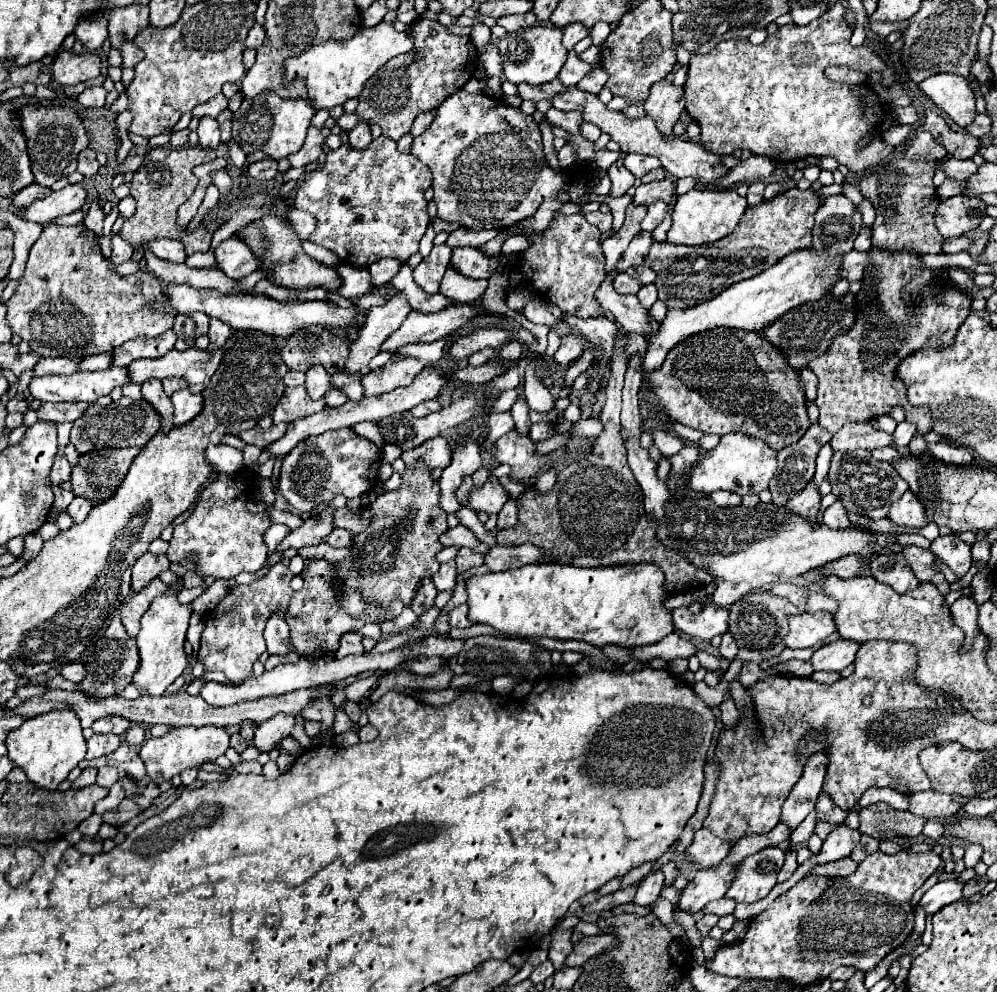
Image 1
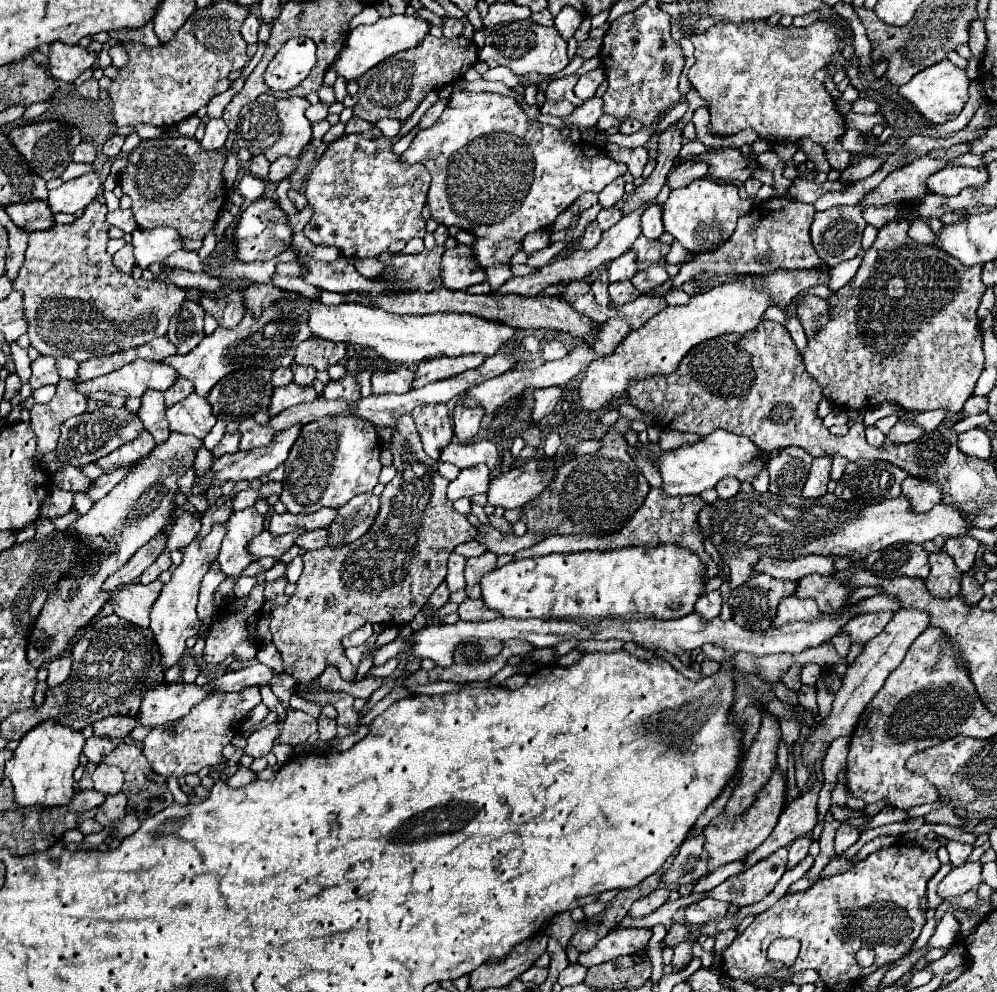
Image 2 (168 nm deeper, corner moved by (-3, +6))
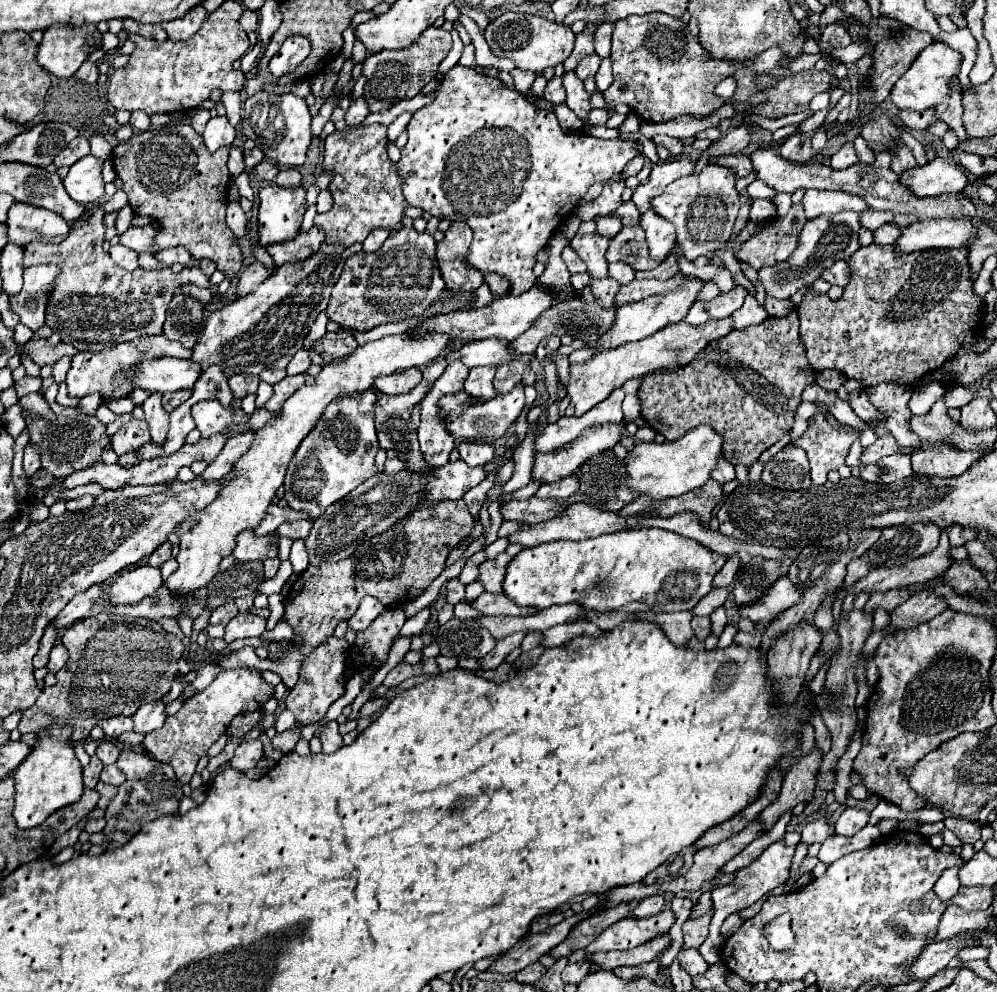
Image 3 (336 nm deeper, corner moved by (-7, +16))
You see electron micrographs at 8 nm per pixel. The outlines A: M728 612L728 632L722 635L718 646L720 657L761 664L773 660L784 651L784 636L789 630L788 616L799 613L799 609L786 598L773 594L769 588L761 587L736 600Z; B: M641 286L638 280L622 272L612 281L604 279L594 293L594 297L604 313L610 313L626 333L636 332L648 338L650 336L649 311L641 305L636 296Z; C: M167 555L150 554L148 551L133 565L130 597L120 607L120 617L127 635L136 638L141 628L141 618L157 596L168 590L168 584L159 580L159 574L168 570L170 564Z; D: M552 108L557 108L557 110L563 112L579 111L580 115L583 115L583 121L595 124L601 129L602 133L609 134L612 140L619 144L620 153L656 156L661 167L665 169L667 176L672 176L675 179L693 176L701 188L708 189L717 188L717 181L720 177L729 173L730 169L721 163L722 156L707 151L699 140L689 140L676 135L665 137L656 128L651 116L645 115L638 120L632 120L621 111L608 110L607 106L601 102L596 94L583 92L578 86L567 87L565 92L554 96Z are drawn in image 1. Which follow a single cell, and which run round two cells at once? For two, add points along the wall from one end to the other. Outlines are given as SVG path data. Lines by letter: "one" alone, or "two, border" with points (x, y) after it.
A: two, border (728, 630), (738, 647), (737, 657)
B: two, border (612, 281), (612, 287), (618, 293), (635, 295)
C: two, border (158, 577), (154, 577), (138, 591), (132, 592)
D: one

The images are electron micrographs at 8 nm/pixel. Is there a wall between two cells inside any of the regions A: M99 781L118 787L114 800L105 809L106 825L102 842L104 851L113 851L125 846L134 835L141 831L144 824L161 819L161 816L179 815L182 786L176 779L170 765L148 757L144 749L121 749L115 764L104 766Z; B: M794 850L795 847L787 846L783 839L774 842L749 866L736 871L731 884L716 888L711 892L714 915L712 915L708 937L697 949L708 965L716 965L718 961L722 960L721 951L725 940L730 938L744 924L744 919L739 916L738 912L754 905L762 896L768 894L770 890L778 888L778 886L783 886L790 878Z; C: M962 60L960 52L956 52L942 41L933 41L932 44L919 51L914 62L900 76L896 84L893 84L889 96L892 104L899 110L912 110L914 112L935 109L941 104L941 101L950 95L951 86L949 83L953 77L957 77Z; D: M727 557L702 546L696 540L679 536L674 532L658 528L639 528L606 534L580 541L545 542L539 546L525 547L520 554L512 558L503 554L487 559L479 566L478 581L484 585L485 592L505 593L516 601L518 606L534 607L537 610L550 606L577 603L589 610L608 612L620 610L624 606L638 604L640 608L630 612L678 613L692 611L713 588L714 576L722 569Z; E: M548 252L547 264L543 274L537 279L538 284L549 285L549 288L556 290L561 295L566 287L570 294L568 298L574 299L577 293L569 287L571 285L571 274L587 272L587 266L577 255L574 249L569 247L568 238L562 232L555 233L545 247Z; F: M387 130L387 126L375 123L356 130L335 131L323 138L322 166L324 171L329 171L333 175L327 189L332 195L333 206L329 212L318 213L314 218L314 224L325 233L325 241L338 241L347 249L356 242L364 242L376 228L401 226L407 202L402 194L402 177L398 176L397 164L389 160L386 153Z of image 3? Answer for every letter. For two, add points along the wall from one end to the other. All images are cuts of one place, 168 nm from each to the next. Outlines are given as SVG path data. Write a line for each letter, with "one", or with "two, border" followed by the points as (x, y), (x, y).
A: two, border (117, 763), (117, 767), (125, 775), (125, 780), (119, 787)
B: two, border (737, 912), (732, 913), (719, 926), (719, 933), (725, 939)
C: one
D: two, border (512, 558), (506, 566), (502, 584), (504, 592)
E: two, border (568, 246), (561, 251), (560, 257), (570, 274)
F: one

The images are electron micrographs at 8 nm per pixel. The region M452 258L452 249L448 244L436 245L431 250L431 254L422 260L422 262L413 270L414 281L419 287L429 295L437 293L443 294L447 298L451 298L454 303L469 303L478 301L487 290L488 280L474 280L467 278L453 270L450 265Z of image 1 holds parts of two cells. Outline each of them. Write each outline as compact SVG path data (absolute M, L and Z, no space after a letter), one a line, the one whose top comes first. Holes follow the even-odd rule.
M448 244L436 245L431 254L413 270L414 281L429 295L439 293L440 282L450 266L452 249Z
M450 265L441 279L439 293L451 298L454 303L469 303L478 301L487 287L488 280L467 278L453 270Z

